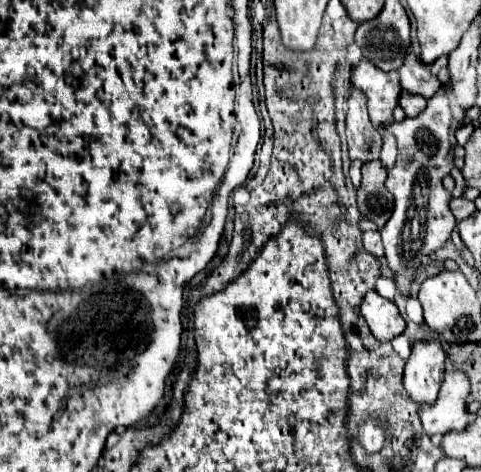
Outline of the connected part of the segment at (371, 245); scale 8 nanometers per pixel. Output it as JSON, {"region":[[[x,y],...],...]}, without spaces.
{"region":[[[365,231],[363,233],[363,245],[365,245],[367,253],[371,253],[375,257],[383,257],[383,243],[381,243],[379,231]]]}

